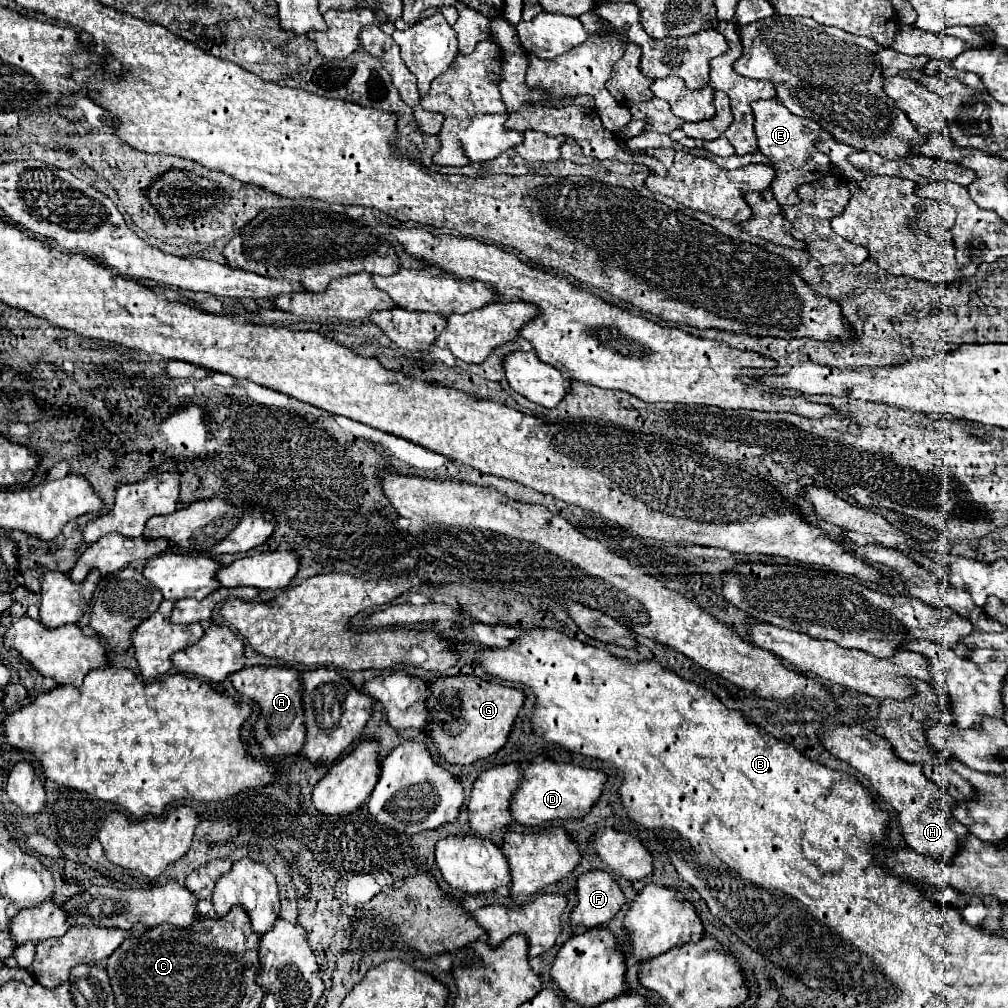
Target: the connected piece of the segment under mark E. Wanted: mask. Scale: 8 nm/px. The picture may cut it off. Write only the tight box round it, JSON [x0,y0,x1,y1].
[752,98,830,206]

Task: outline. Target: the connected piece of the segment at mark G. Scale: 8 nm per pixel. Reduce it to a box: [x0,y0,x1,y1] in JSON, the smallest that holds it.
[426,676,526,764]

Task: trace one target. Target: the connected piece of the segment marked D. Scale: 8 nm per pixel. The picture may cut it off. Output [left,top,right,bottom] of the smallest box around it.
[512,760,606,826]

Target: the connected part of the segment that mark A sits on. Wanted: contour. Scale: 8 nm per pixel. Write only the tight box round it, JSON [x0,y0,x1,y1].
[232,666,306,760]

